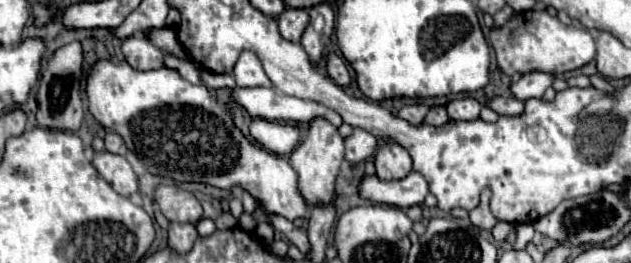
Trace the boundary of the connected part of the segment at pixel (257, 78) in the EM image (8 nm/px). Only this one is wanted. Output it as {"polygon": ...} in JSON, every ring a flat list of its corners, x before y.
{"polygon":[[244,50,234,66,234,78,238,88,272,88,272,82,268,80,258,56,254,52]]}

